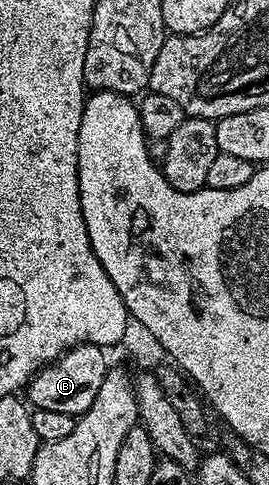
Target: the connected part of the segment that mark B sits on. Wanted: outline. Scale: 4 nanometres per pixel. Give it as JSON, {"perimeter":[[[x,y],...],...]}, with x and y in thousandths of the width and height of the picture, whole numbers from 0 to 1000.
{"perimeter":[[[283,713],[227,738],[156,757],[97,798],[100,827],[138,845],[245,849],[286,858],[316,854],[349,833],[379,800],[379,784],[401,771],[409,748],[387,740],[390,724],[368,713]]]}

